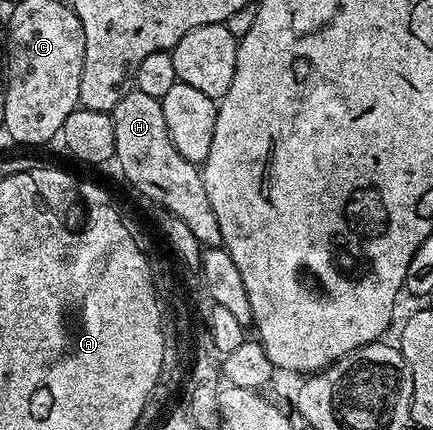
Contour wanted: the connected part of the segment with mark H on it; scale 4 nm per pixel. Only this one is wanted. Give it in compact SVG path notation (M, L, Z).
M131 89L112 111L115 125L115 163L121 166L125 179L141 195L162 207L162 212L179 217L201 243L202 248L222 246L219 217L211 209L207 189L198 164L187 161L175 149L160 99Z

